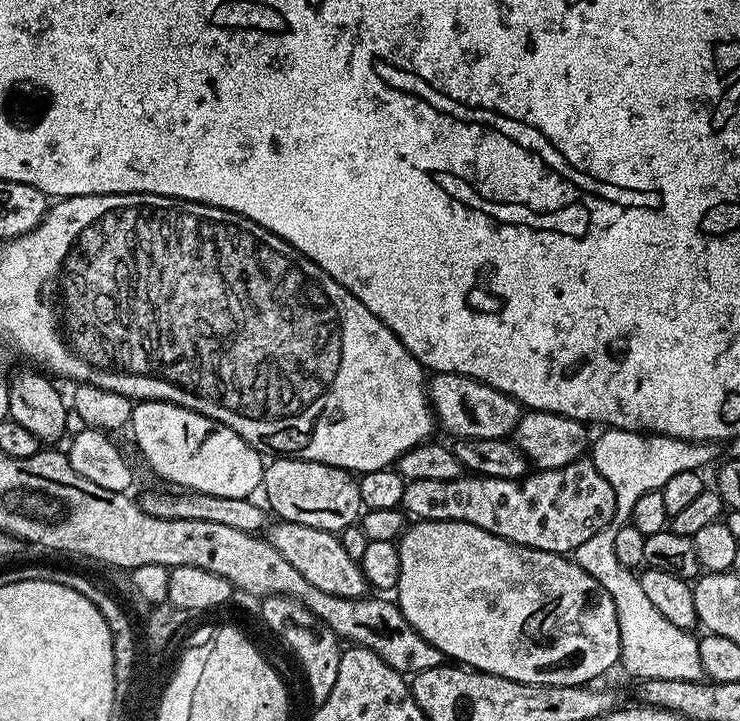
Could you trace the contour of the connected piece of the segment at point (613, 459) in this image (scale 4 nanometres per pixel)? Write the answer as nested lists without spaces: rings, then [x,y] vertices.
[[[605,427],[600,437],[590,444],[592,465],[614,486],[616,513],[612,524],[619,526],[631,521],[634,502],[642,494],[659,492],[674,478],[674,474],[683,472],[700,472],[719,454],[721,445],[703,440],[679,440],[669,436],[654,436],[651,432],[631,432],[621,428]]]

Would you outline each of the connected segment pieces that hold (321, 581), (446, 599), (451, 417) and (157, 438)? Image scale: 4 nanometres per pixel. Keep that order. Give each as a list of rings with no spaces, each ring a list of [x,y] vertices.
[[[280,520],[267,529],[266,538],[274,550],[278,550],[278,554],[282,554],[282,558],[286,558],[286,562],[290,562],[290,566],[294,566],[306,582],[310,582],[310,586],[318,586],[318,590],[338,594],[340,598],[358,598],[369,591],[368,579],[362,574],[360,561],[346,554],[346,546],[342,546],[337,533]]]
[[[421,520],[412,522],[405,527],[403,536],[398,541],[400,549],[400,573],[394,589],[395,603],[400,605],[402,614],[426,642],[438,646],[442,654],[460,666],[467,666],[478,672],[489,672],[502,678],[510,678],[514,682],[527,684],[575,684],[591,685],[603,672],[620,664],[620,631],[618,630],[618,614],[614,610],[614,598],[606,594],[606,590],[586,570],[577,566],[575,559],[559,552],[534,550],[521,544],[510,542],[501,536],[490,534],[470,522],[461,520]]]
[[[453,372],[435,373],[427,381],[426,387],[430,393],[431,403],[434,405],[438,424],[448,432],[453,432],[456,438],[498,438],[499,440],[511,437],[516,430],[516,423],[520,420],[522,406],[512,396],[494,390],[494,386],[478,382],[469,376],[459,376]]]
[[[142,400],[133,407],[130,431],[136,435],[140,443],[140,452],[144,460],[164,480],[177,484],[177,489],[189,492],[201,492],[218,498],[242,498],[249,499],[252,491],[259,489],[264,482],[264,469],[266,460],[261,453],[250,447],[245,440],[230,426],[220,424],[217,420],[206,418],[189,408],[183,408],[170,402],[161,400]]]

